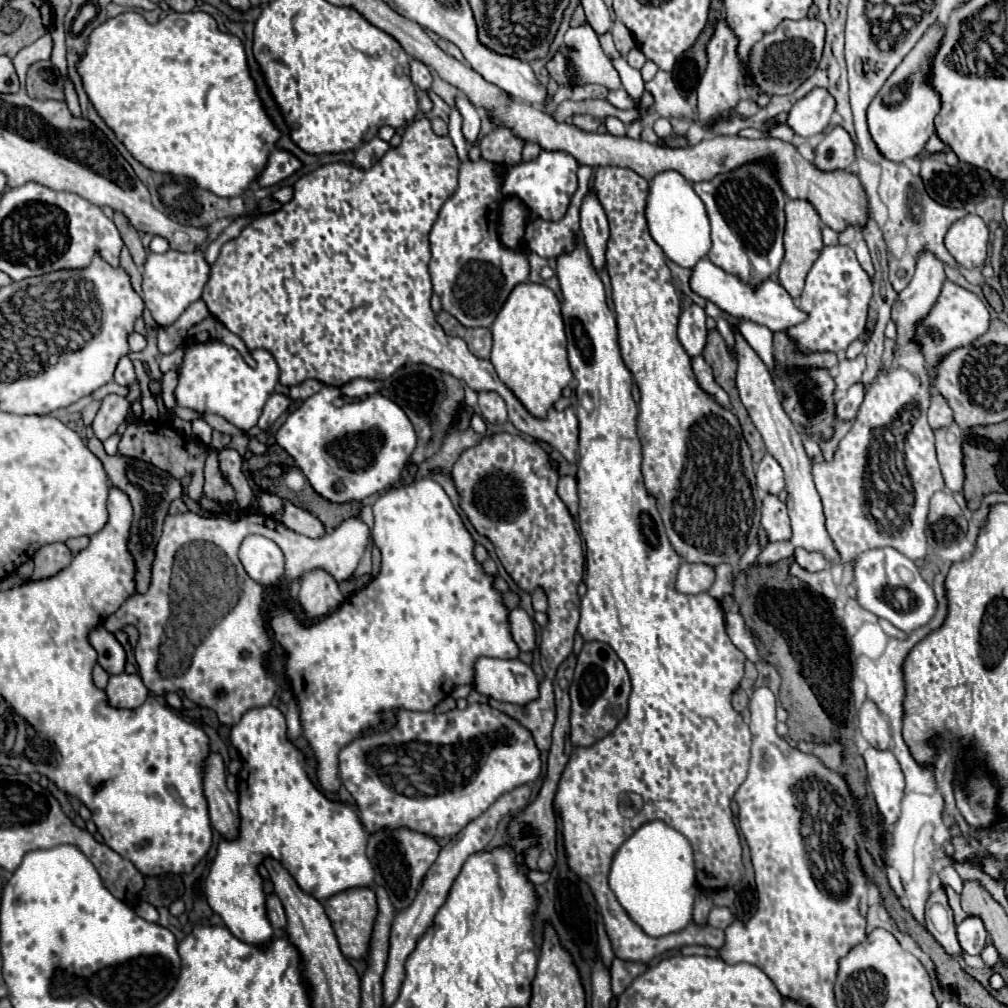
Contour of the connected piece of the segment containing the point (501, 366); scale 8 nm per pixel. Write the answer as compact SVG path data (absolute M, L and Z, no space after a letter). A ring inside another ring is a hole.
M518 284L518 288L510 294L510 300L502 306L502 312L498 312L490 330L494 336L490 360L498 378L514 392L532 416L546 418L548 410L572 380L558 298L544 284Z

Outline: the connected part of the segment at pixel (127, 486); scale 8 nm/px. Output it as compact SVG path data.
M92 436L88 440L88 448L102 460L104 470L106 470L112 486L122 490L132 502L134 518L132 518L132 528L130 528L130 536L128 536L128 550L130 550L134 562L136 562L136 572L134 572L136 592L134 594L144 594L148 590L148 586L150 586L154 550L156 550L156 544L158 544L160 534L162 534L162 524L164 524L164 518L168 514L168 506L170 506L170 502L174 498L182 496L182 484L180 484L180 480L176 480L168 472L164 472L164 470L160 470L160 468L156 468L156 466L152 466L148 462L128 458L128 456L122 456L122 454L108 456L104 452L102 442L96 436Z

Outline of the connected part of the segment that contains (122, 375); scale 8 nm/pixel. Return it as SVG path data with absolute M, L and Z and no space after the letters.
M122 358L120 362L118 362L118 366L116 366L116 372L114 372L114 380L118 382L118 384L123 386L130 386L134 380L136 379L135 369L132 366L132 362L130 362L130 358Z

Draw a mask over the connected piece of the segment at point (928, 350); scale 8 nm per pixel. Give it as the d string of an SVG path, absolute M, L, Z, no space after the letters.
M946 280L944 286L942 286L942 292L936 300L936 304L932 306L932 310L918 322L916 326L916 334L914 334L914 340L916 344L920 346L920 350L924 352L924 364L926 364L926 372L930 376L930 382L934 378L934 370L940 366L940 362L956 348L962 348L962 346L968 346L972 344L976 338L980 338L982 334L986 334L986 330L990 328L990 312L988 308L984 306L984 302L960 288L958 284Z

